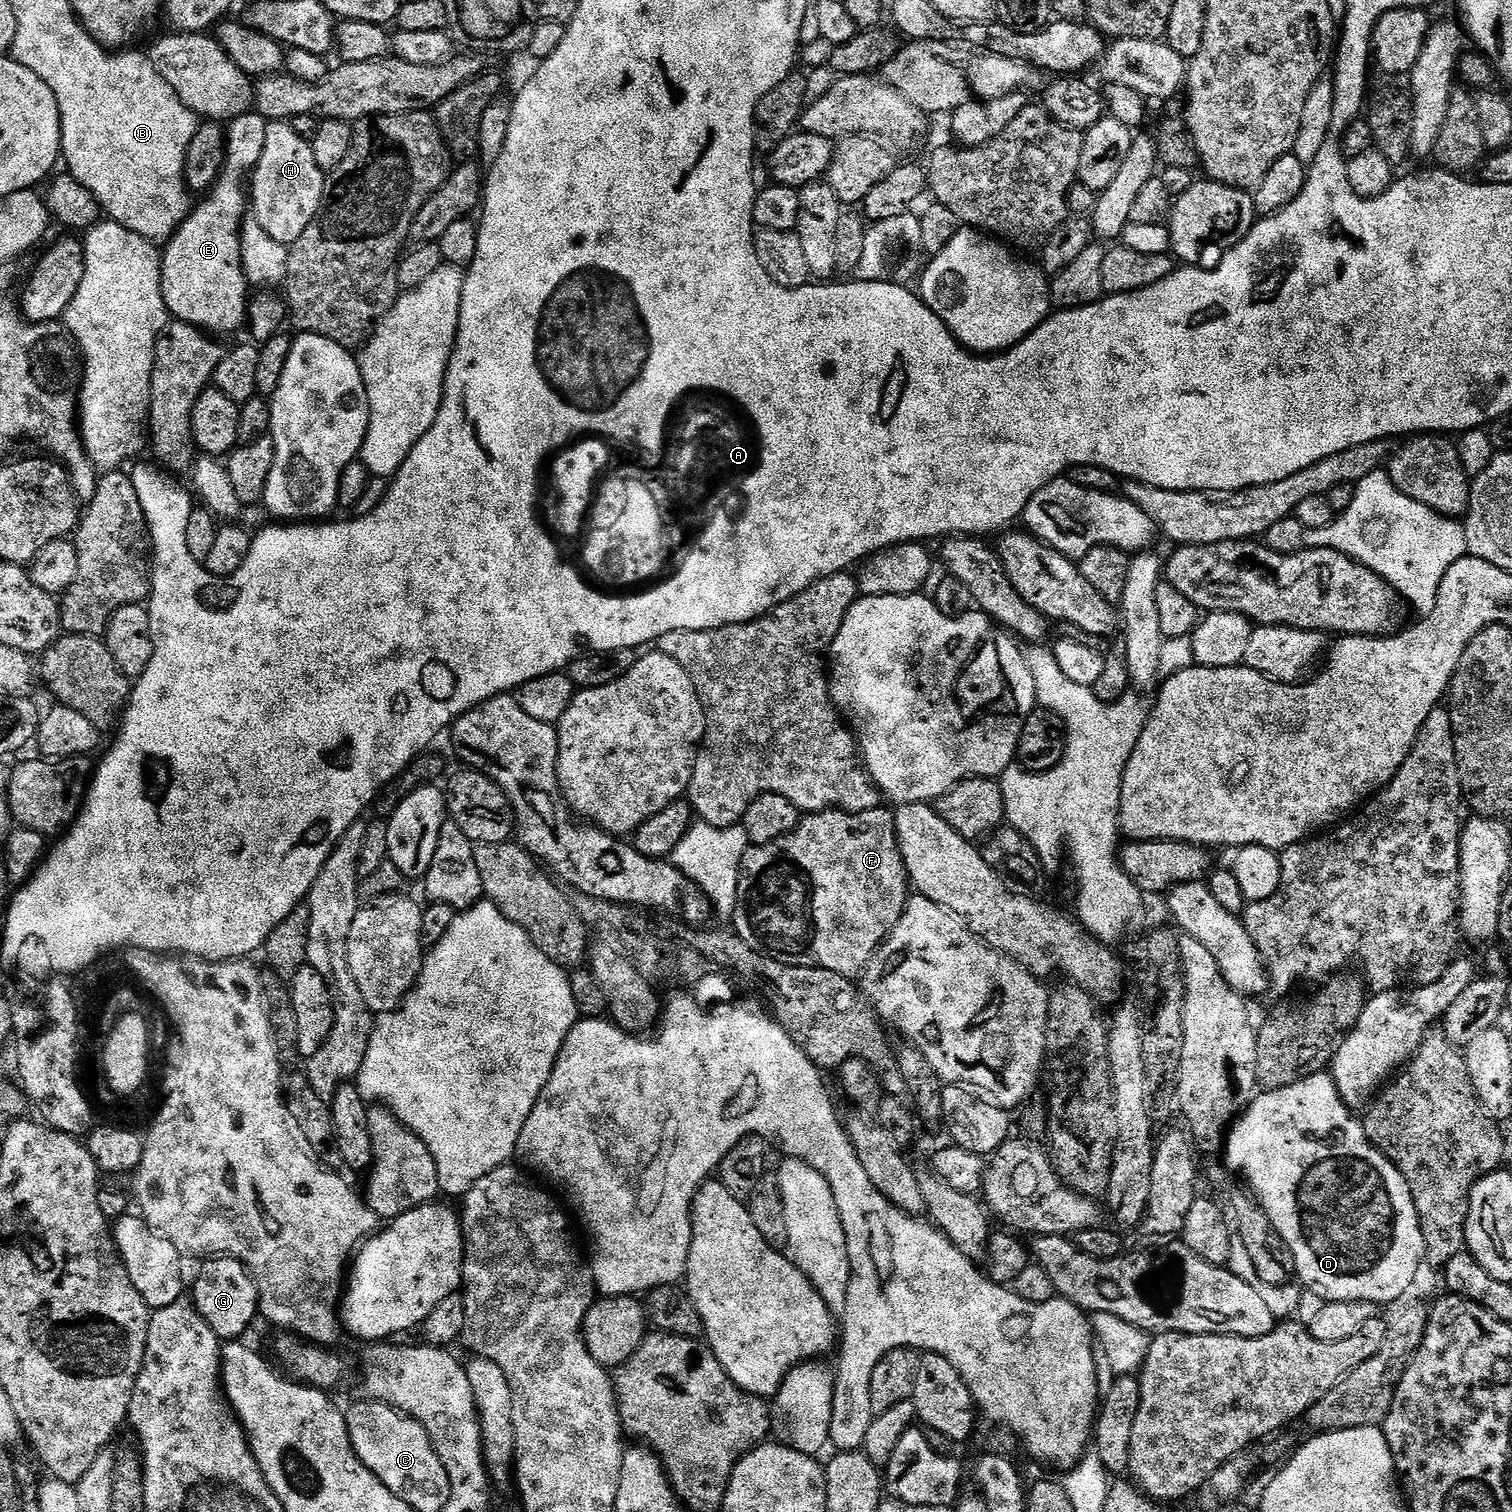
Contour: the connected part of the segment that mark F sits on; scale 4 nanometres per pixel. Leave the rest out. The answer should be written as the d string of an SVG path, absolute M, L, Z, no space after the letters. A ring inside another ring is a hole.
M881 806L871 808L865 812L853 813L839 810L810 812L801 819L794 830L790 830L790 834L786 834L769 844L757 844L749 847L740 863L736 909L730 913L730 920L733 924L731 924L731 927L734 929L736 936L742 938L742 942L746 942L746 946L750 946L761 952L763 956L769 956L783 964L834 970L834 974L842 974L849 978L859 977L867 964L872 961L872 955L880 949L884 939L894 930L898 918L902 918L904 907L910 899L908 872L904 868L898 838L896 837L896 817L891 811L887 812L886 808Z

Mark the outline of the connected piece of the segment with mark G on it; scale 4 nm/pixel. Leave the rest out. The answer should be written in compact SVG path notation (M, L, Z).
M213 1256L205 1259L196 1276L196 1281L190 1284L190 1302L198 1310L214 1330L214 1334L222 1342L236 1342L255 1320L258 1320L260 1295L254 1278L248 1272L248 1267L241 1260L232 1256Z

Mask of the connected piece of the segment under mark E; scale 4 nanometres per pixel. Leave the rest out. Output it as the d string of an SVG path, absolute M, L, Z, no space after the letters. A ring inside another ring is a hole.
M249 110L238 118L234 118L226 128L228 145L226 146L226 162L224 172L216 179L216 184L200 205L193 207L188 217L180 224L172 239L162 248L160 277L162 278L162 298L168 307L169 317L186 322L207 333L221 336L230 334L247 323L249 310L250 285L244 273L242 262L242 242L240 229L244 227L246 213L250 208L250 196L246 191L246 181L256 169L258 158L262 158L262 150L266 150L266 130L269 121L259 112Z

